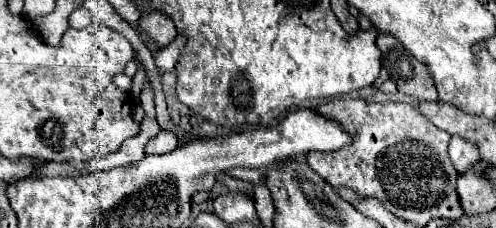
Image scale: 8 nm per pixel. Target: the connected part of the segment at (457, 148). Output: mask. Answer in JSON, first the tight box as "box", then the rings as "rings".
{"box":[449,137,479,173],"rings":[[[451,137],[449,155],[459,173],[465,173],[479,159],[479,151],[475,149],[475,145],[471,145],[471,141],[463,141],[463,137]]]}

